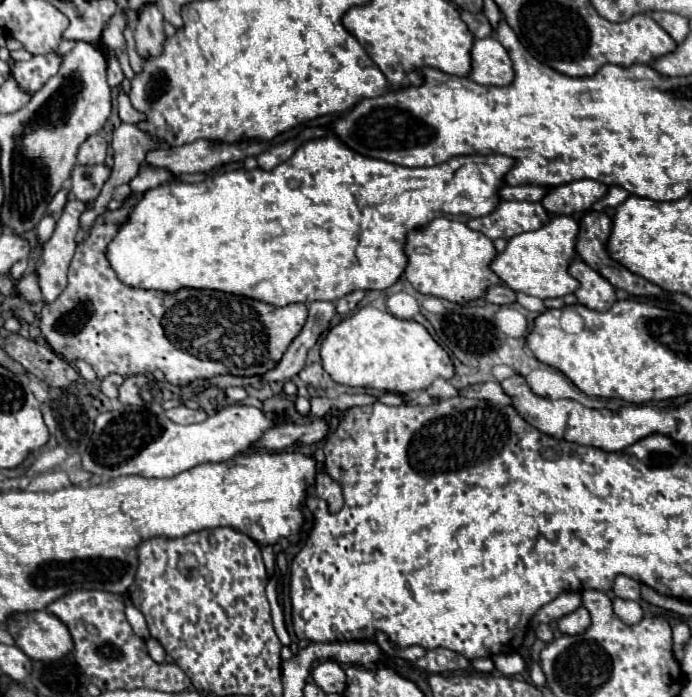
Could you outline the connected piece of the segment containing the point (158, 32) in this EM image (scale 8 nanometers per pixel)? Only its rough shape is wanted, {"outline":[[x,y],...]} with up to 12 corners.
{"outline":[[156,3],[138,9],[134,39],[140,57],[162,53],[164,17]]}

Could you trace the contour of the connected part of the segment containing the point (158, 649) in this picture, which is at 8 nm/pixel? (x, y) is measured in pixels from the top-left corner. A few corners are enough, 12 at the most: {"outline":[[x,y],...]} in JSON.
{"outline":[[148,639],[148,653],[156,663],[164,663],[166,653],[156,639]]}

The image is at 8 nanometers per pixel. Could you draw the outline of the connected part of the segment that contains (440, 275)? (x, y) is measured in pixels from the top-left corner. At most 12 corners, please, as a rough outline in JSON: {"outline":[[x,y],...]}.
{"outline":[[436,217],[406,235],[404,277],[466,303],[500,283],[492,241]]}

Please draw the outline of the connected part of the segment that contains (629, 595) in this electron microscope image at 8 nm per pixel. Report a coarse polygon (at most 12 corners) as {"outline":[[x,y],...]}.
{"outline":[[618,575],[612,587],[620,599],[640,601],[640,583]]}

